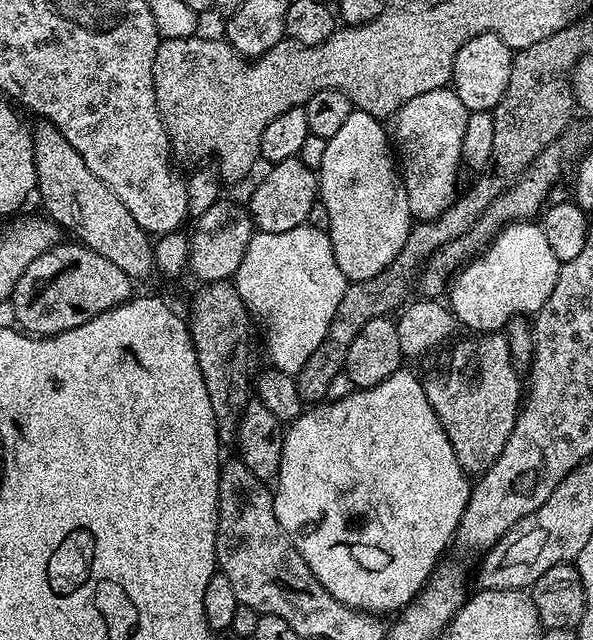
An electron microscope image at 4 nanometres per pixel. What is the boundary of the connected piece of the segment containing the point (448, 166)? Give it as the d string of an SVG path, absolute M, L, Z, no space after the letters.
M449 86L427 90L427 94L411 98L411 102L397 111L395 152L399 157L401 179L407 190L407 206L414 221L436 220L457 199L457 175L463 172L463 130L467 130L468 117L468 110Z

